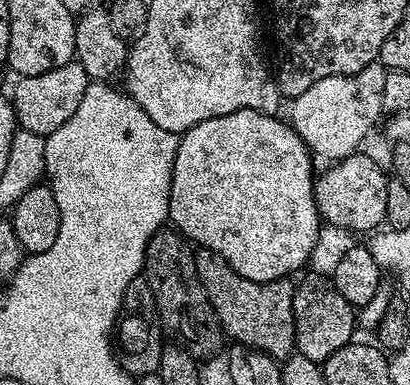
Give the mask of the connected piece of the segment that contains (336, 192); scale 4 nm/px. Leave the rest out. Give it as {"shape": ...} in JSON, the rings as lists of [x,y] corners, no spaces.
{"shape":[[[354,152],[332,165],[322,177],[316,179],[314,190],[316,192],[317,210],[322,219],[329,223],[347,228],[368,232],[378,229],[383,223],[386,214],[386,184],[387,172],[371,156],[364,152]]]}

